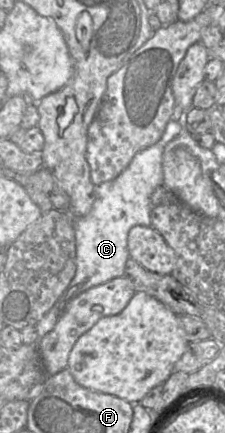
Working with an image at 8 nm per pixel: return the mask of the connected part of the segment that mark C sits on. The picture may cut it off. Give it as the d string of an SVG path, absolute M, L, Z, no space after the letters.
M170 120L160 140L135 154L127 168L115 179L94 188L90 212L72 220L75 232L76 271L66 291L35 325L39 338L50 332L67 304L80 293L125 275L129 258L127 236L134 226L151 226L150 199L154 190L163 185L162 156L164 147L182 131L182 124Z

